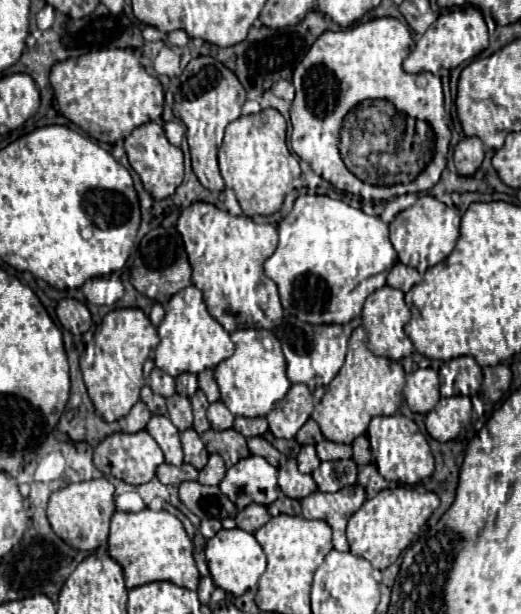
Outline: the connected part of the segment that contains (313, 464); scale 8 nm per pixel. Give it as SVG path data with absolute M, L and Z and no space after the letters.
M302 445L302 449L300 449L296 459L298 459L300 473L312 473L320 465L320 459L316 455L316 447L314 445Z

